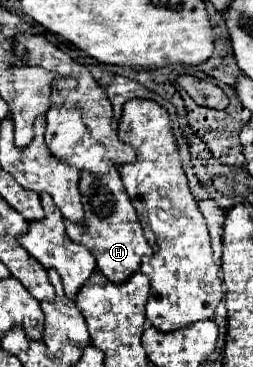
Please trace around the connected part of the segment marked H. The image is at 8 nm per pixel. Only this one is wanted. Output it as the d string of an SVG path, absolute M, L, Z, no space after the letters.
M108 164L108 170L100 176L84 172L80 176L80 194L84 204L84 222L74 224L66 222L66 234L72 242L88 246L92 256L98 262L98 270L114 284L126 282L140 268L142 256L150 256L152 248L148 246L142 226L138 224L136 210L124 190L122 178L114 164Z

